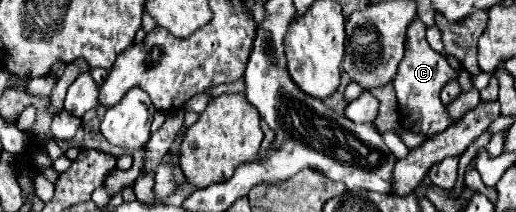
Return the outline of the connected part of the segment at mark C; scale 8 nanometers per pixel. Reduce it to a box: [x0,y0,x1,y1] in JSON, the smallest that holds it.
[392,19,456,137]

